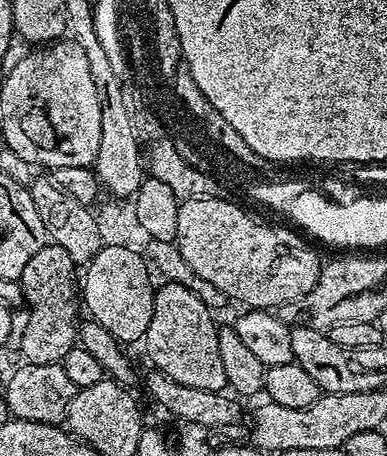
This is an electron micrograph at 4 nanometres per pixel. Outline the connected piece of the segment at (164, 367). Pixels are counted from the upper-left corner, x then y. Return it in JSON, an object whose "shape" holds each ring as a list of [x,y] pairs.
{"shape":[[[168,282],[160,285],[155,288],[153,318],[149,318],[145,337],[147,356],[155,363],[152,364],[154,371],[173,378],[173,382],[181,382],[181,386],[223,392],[227,388],[227,379],[221,363],[221,350],[217,350],[219,328],[215,324],[216,317],[193,290]]]}

